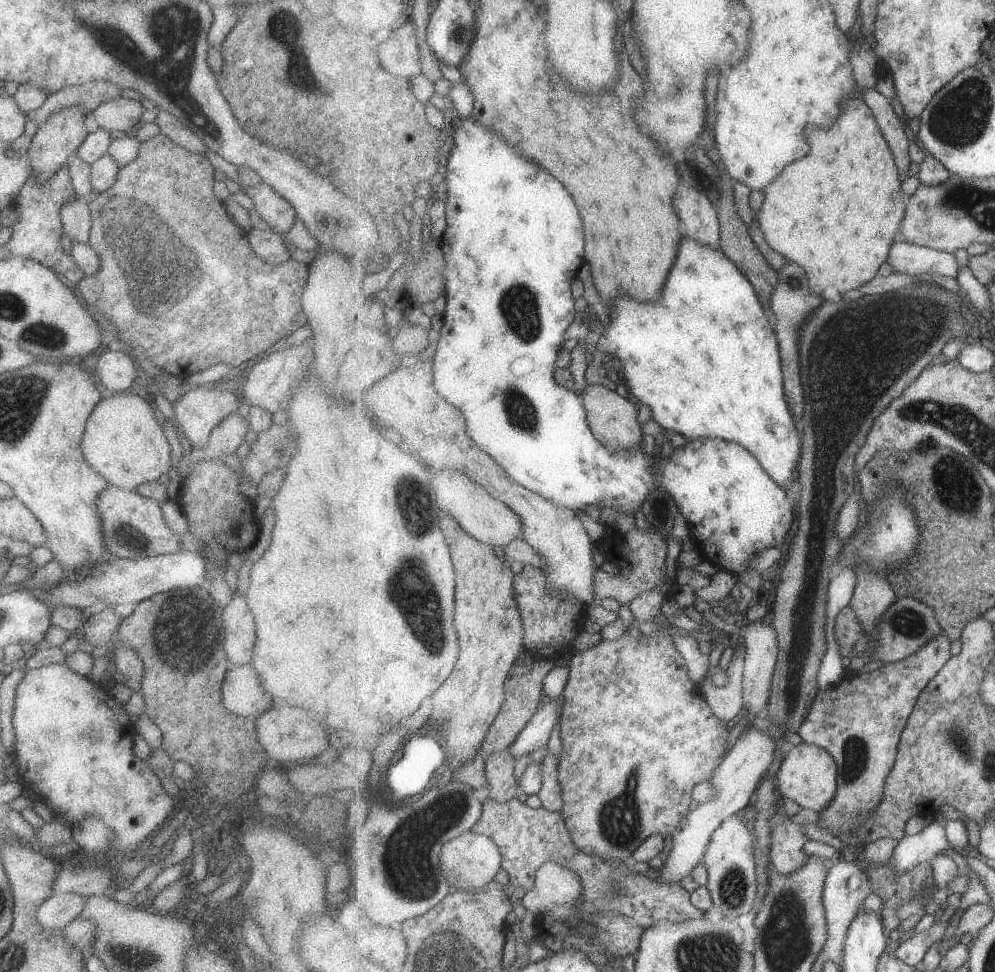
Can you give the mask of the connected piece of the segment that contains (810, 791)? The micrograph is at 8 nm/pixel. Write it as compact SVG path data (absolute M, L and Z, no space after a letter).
M801 741L789 747L780 766L775 782L784 799L793 799L802 808L810 808L820 813L836 797L838 789L838 764L833 755L822 746Z

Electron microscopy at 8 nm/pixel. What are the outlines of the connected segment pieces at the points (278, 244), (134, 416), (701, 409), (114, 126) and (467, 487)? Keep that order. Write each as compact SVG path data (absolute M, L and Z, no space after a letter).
M254 229L247 233L250 249L267 265L278 265L290 259L290 252L283 243L283 236L275 231Z
M131 392L105 393L93 407L91 416L87 418L82 434L82 453L89 466L101 475L109 485L128 491L134 491L137 485L157 481L161 474L171 470L169 444L163 435L161 425L155 419L153 410L146 400Z
M683 236L683 238L685 240L681 242L681 254L677 256L677 266L673 266L673 274L669 274L665 294L661 294L661 298L655 304L639 302L637 298L631 298L629 294L617 298L613 302L613 320L605 328L603 338L600 337L599 346L603 344L605 352L611 352L620 358L624 378L630 388L630 395L635 396L639 400L638 403L645 403L652 408L653 419L668 435L679 433L684 437L687 436L687 440L691 440L691 438L699 438L699 434L701 434L701 436L709 436L709 438L720 438L742 444L755 455L755 458L764 466L764 470L768 471L780 486L788 489L794 480L798 480L803 434L801 427L798 427L785 392L780 342L772 315L765 310L753 283L723 250L718 251L715 247L704 245L691 237Z
M119 96L102 102L95 108L93 115L99 129L117 135L130 133L131 128L139 122L139 116L143 111L139 101Z
M441 470L435 472L431 482L437 490L440 510L454 516L477 540L488 545L506 547L517 539L523 539L525 527L522 518L510 506L493 498L483 485L478 485L466 474L454 470Z

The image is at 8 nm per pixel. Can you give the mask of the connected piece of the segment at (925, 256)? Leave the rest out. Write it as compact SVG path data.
M898 238L892 244L887 263L892 266L893 272L912 277L939 274L956 278L959 274L959 262L952 253Z

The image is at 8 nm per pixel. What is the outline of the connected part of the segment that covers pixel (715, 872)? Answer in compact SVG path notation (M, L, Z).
M733 815L726 819L712 836L710 846L704 854L703 863L708 868L709 887L713 902L722 910L723 916L735 920L737 916L755 909L758 897L758 860L756 858L755 836L749 828Z

